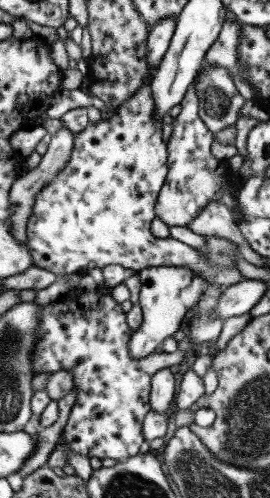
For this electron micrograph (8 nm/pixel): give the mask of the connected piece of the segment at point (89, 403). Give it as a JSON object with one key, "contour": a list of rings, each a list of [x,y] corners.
{"contour":[[[104,287],[103,289],[97,289],[93,292],[79,290],[78,288],[73,288],[69,292],[65,292],[57,301],[53,301],[51,304],[44,305],[43,312],[41,312],[41,318],[39,318],[39,326],[37,326],[37,337],[39,337],[39,342],[35,344],[35,356],[31,356],[31,365],[33,365],[33,371],[35,374],[39,373],[55,373],[61,369],[65,371],[71,371],[73,373],[73,388],[76,388],[76,401],[71,408],[67,424],[62,431],[62,436],[55,447],[54,452],[49,456],[47,466],[53,470],[59,471],[68,465],[70,457],[80,455],[87,458],[111,458],[116,461],[121,462],[127,460],[131,456],[140,453],[140,446],[145,442],[142,433],[142,422],[146,414],[150,410],[150,392],[151,392],[151,378],[157,370],[173,366],[173,364],[188,364],[192,358],[192,351],[190,351],[189,346],[181,344],[175,352],[171,353],[153,353],[145,358],[139,358],[129,356],[129,339],[131,339],[131,331],[129,325],[126,321],[126,312],[123,312],[121,305],[115,301],[112,296],[112,289],[109,287]]]}

